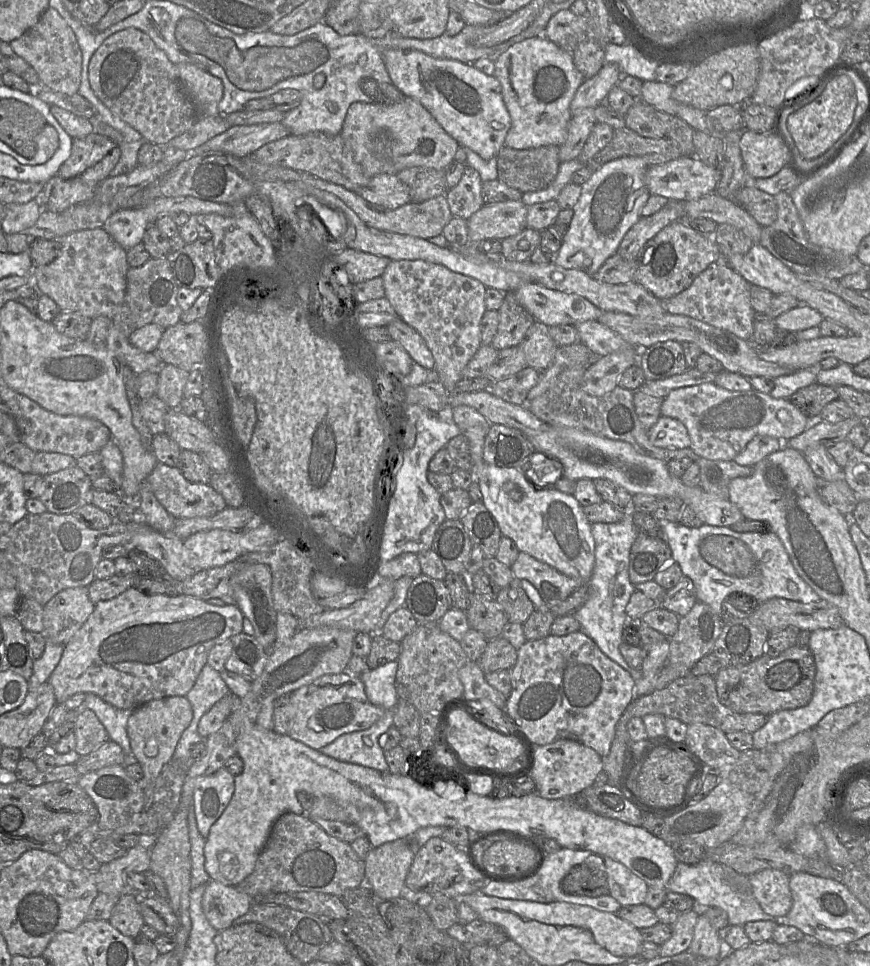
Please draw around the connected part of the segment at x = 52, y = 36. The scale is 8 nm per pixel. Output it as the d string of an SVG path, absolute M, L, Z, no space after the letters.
M48 7L34 26L9 44L15 53L35 69L43 87L67 96L78 93L81 84L82 51L73 29L56 9Z

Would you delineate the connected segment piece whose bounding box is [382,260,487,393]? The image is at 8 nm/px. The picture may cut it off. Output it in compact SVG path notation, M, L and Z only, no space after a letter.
M424 260L391 261L385 269L382 279L385 297L397 316L423 337L431 351L435 360L433 376L444 385L449 393L455 392L456 384L463 378L463 370L482 345L481 320L487 310L486 287L474 278Z

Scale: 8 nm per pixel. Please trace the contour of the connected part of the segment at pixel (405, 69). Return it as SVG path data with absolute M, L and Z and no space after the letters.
M384 48L382 58L391 83L404 95L420 102L461 147L469 148L482 159L497 157L504 146L511 127L511 118L502 98L502 88L495 76L489 76L475 68L472 63L440 59L417 50Z

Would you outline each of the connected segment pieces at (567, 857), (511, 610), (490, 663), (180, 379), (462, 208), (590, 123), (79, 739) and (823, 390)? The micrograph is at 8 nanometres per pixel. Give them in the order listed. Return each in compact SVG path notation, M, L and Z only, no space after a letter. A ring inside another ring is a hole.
M560 848L556 852L547 854L537 874L542 886L550 890L555 901L565 902L565 900L559 898L573 896L561 890L560 881L572 866L582 863L590 854L592 854L591 851L569 848Z
M514 578L504 588L500 588L495 600L506 613L510 622L524 624L534 612L535 607L521 585L521 580Z
M503 637L490 640L476 661L484 673L511 669L517 661L517 649Z
M162 364L158 369L158 375L157 397L170 409L178 409L184 398L183 391L189 378L189 371L172 364Z
M469 165L464 168L460 182L448 189L445 196L453 216L468 220L484 204L481 197L482 180Z
M584 108L572 115L568 125L567 139L559 147L561 163L579 158L596 123L594 108Z
M90 709L75 712L75 751L84 756L93 752L101 744L107 742L109 735L95 713Z
M815 382L797 390L788 400L811 422L815 422L825 406L837 398L838 393L834 387Z

